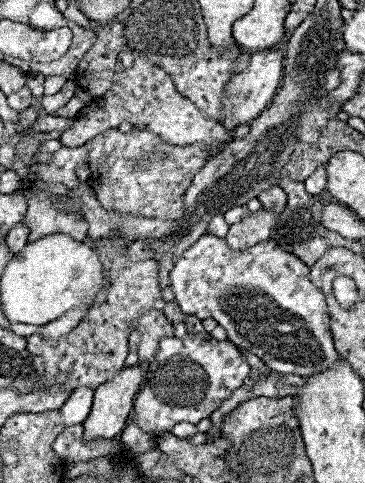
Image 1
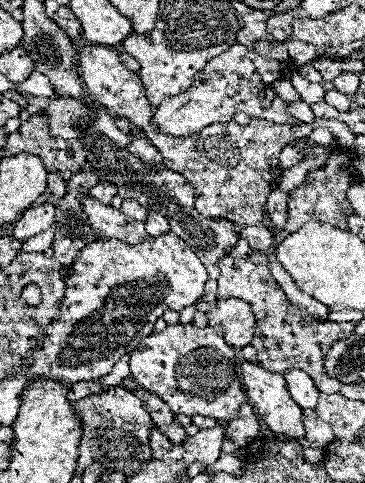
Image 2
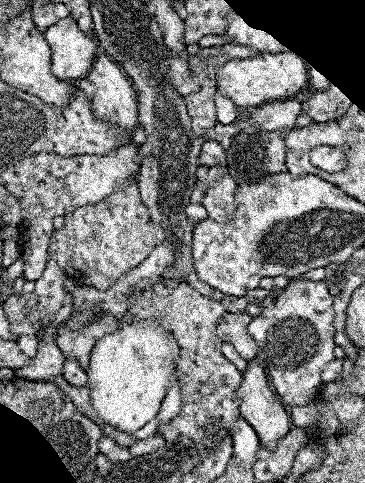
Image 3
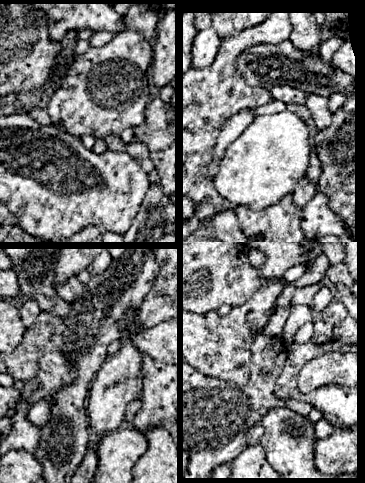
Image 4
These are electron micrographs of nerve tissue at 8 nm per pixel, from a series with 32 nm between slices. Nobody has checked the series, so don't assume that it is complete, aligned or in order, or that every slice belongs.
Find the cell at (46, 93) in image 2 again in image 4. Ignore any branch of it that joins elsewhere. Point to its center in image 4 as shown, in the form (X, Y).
(39, 414)

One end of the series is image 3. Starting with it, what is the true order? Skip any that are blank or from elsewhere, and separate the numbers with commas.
3, 1, 4, 2

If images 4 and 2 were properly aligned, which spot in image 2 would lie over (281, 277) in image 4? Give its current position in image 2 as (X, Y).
(305, 133)

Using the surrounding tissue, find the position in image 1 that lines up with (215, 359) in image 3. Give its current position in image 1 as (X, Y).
(119, 334)

